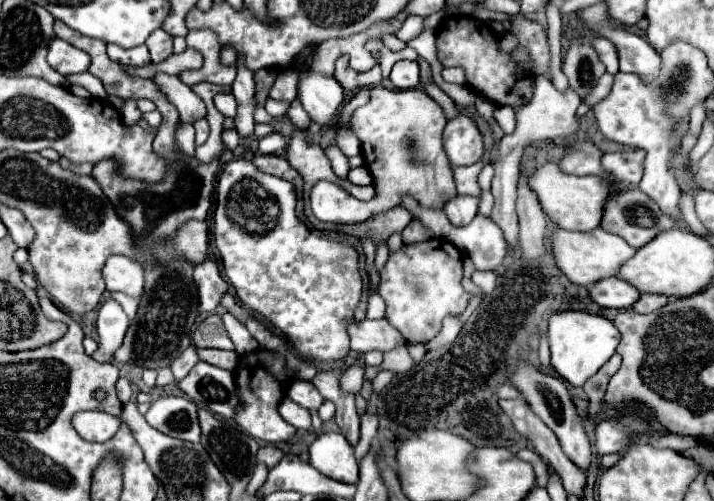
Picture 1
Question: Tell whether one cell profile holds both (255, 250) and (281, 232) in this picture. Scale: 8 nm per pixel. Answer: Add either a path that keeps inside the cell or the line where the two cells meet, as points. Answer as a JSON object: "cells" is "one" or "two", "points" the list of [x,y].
{"cells":"one","points":[[268,244]]}

